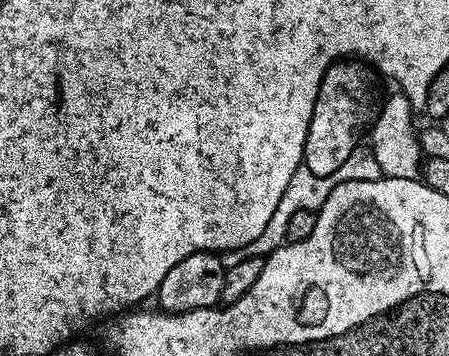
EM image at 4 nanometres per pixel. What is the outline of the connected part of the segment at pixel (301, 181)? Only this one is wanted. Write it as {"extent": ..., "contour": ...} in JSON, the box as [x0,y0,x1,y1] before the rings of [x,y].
{"extent":[234,143,381,258],"contour":[[[364,143],[357,145],[354,151],[350,151],[350,159],[346,159],[346,163],[342,163],[342,167],[338,167],[338,171],[334,171],[331,177],[314,175],[314,171],[310,171],[303,163],[300,164],[294,171],[294,175],[290,175],[290,183],[286,183],[286,192],[282,194],[282,200],[274,210],[270,223],[266,223],[262,235],[258,235],[254,243],[234,250],[235,256],[237,258],[267,257],[269,253],[273,253],[274,250],[285,244],[286,223],[290,223],[290,215],[294,215],[294,211],[319,211],[335,185],[341,185],[347,181],[376,181],[381,175],[378,159],[374,159],[374,151]]]}

